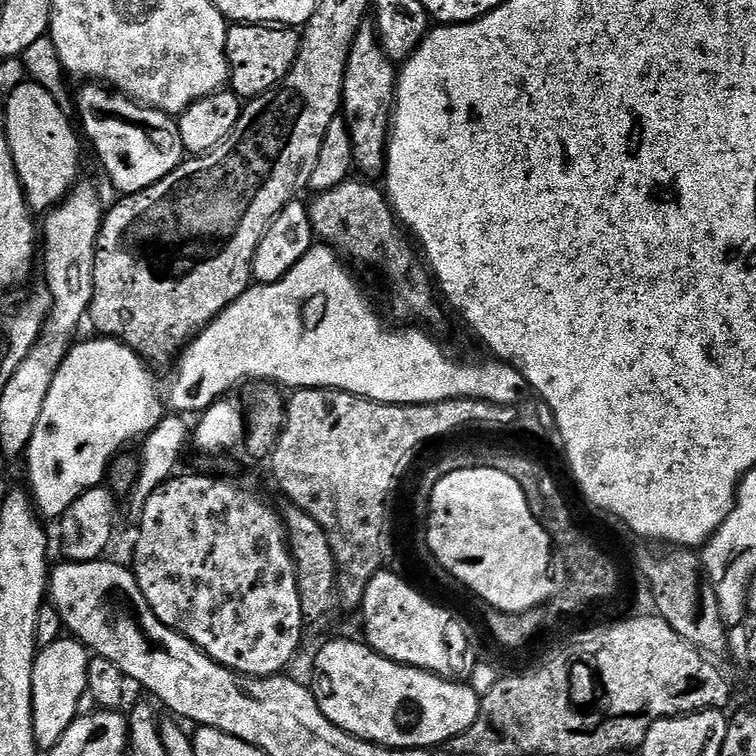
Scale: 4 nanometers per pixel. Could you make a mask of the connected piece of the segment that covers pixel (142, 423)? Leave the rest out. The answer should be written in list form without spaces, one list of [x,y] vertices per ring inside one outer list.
[[[115,338],[95,339],[73,343],[69,348],[62,366],[58,366],[58,374],[54,374],[54,382],[50,382],[46,402],[42,402],[42,414],[38,414],[34,434],[28,443],[27,487],[37,513],[45,521],[55,521],[63,516],[86,490],[101,487],[109,475],[112,461],[127,449],[124,447],[131,440],[143,441],[166,416],[160,388],[151,370],[144,368],[145,361],[137,352]]]

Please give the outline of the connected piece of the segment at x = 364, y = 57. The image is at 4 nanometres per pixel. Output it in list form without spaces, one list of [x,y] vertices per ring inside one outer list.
[[[368,26],[361,27],[356,33],[348,61],[344,66],[342,119],[347,124],[352,139],[352,159],[355,167],[361,168],[365,172],[361,173],[368,178],[379,177],[384,171],[390,107],[394,102],[397,75],[393,61],[380,49],[375,31]]]

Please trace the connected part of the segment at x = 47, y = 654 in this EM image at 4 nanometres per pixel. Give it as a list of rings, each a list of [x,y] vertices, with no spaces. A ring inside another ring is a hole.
[[[61,638],[36,653],[32,671],[32,721],[37,749],[50,750],[66,734],[78,715],[78,700],[86,686],[90,653],[79,640]]]

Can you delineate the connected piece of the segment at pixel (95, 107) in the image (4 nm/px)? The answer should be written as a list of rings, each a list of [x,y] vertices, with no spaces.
[[[88,82],[83,85],[84,88],[80,93],[76,96],[76,112],[80,115],[80,124],[79,127],[82,129],[84,127],[83,135],[86,137],[88,135],[88,140],[92,143],[92,148],[96,151],[96,156],[100,159],[100,164],[104,167],[104,172],[108,175],[108,180],[113,184],[114,187],[120,191],[119,195],[121,197],[125,196],[134,196],[136,193],[141,192],[142,190],[146,190],[150,186],[154,186],[158,183],[162,178],[166,178],[166,174],[170,174],[174,169],[179,166],[179,164],[183,164],[186,159],[186,153],[184,151],[184,147],[182,146],[182,138],[180,137],[180,129],[178,127],[177,121],[173,119],[173,117],[168,116],[165,112],[159,112],[158,110],[154,110],[153,108],[148,108],[144,104],[139,104],[136,100],[132,100],[128,96],[125,96],[122,92],[117,92],[113,90],[111,87],[105,86],[99,82]]]

